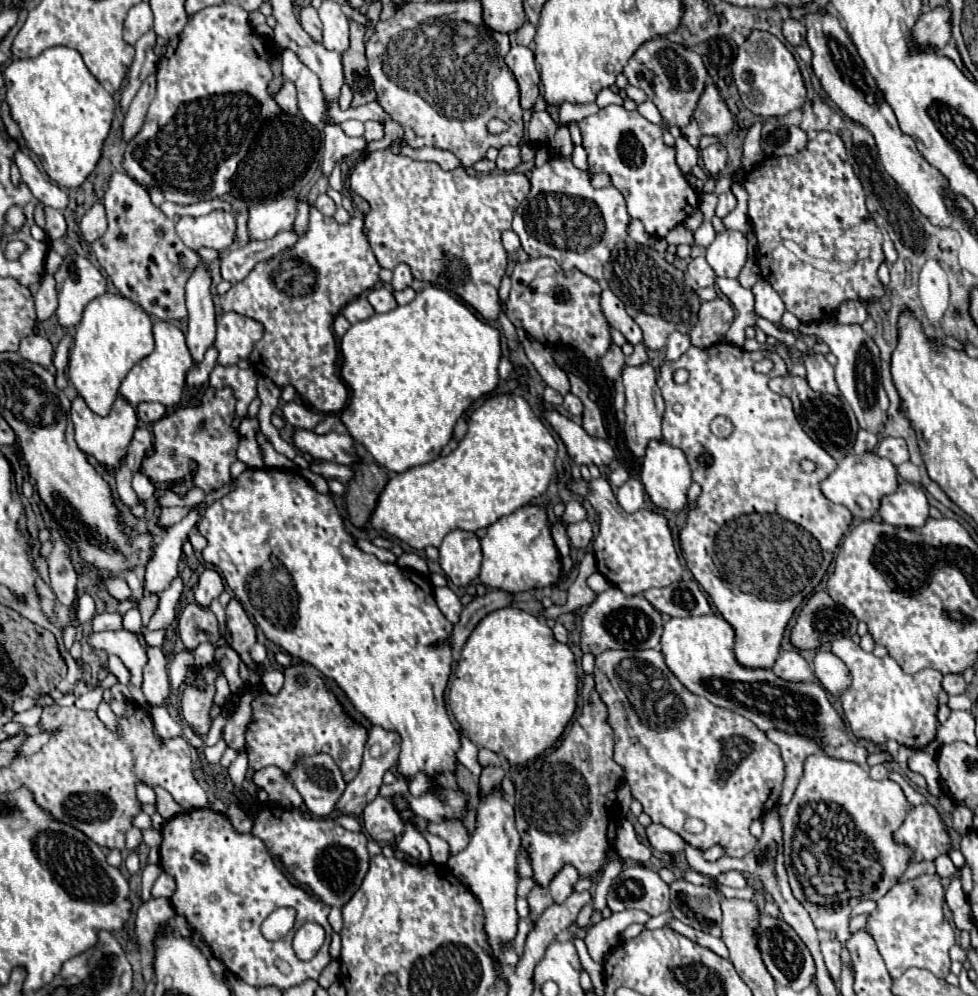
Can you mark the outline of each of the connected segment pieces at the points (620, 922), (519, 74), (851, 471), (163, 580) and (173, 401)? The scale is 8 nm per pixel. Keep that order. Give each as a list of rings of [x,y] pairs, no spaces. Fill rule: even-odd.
[[[627,909],[623,913],[613,913],[609,919],[601,919],[599,923],[591,925],[587,929],[585,945],[589,949],[589,955],[595,963],[605,963],[611,955],[611,949],[615,949],[615,937],[617,933],[623,933],[631,923],[647,923],[649,913],[639,909]]]
[[[513,45],[505,57],[507,67],[513,71],[521,89],[521,107],[533,109],[539,99],[539,71],[535,67],[533,51],[523,45]]]
[[[865,453],[865,455],[847,455],[837,469],[821,481],[821,491],[827,499],[831,499],[833,503],[845,505],[853,517],[859,519],[867,519],[877,515],[879,509],[879,501],[885,495],[895,493],[899,481],[897,481],[897,469],[895,465],[891,465],[891,461],[875,455],[875,453]]]
[[[199,505],[191,507],[191,511],[177,525],[169,527],[165,531],[163,541],[153,551],[153,555],[151,555],[149,563],[147,563],[145,581],[143,581],[145,591],[161,593],[163,589],[169,587],[169,583],[177,575],[177,565],[179,565],[179,557],[181,557],[183,537],[187,537],[195,529],[201,511],[203,511],[203,507],[199,507]]]
[[[157,321],[153,325],[153,337],[155,337],[155,351],[151,355],[147,355],[143,361],[139,361],[127,373],[127,377],[121,381],[121,387],[119,387],[119,393],[133,407],[137,407],[143,401],[157,401],[157,403],[163,403],[165,407],[177,405],[185,391],[187,371],[193,367],[191,353],[185,345],[185,335],[181,333],[179,327],[175,327],[169,321]]]

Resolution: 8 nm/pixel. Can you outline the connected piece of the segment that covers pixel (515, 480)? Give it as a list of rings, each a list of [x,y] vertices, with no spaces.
[[[493,395],[469,417],[469,429],[459,441],[457,449],[433,463],[411,467],[405,473],[393,475],[383,487],[377,507],[371,513],[371,525],[377,531],[385,531],[399,539],[403,545],[423,551],[433,545],[439,547],[443,537],[453,529],[477,531],[481,527],[493,525],[499,517],[511,515],[519,507],[531,503],[545,493],[549,481],[555,475],[555,455],[557,443],[549,427],[533,413],[529,403],[519,395]]]

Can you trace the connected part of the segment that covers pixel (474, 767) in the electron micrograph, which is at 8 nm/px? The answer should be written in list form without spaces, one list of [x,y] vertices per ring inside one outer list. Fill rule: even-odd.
[[[461,735],[461,747],[457,752],[457,760],[472,774],[479,777],[481,766],[477,760],[478,748],[465,736]]]

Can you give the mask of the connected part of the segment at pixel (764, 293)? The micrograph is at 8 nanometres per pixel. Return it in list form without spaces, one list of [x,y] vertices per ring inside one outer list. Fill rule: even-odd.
[[[759,279],[751,291],[755,295],[755,313],[777,325],[781,321],[781,315],[785,313],[785,305],[779,293],[765,279]]]

